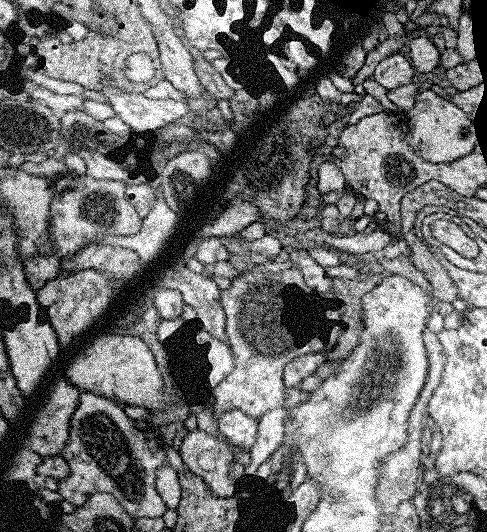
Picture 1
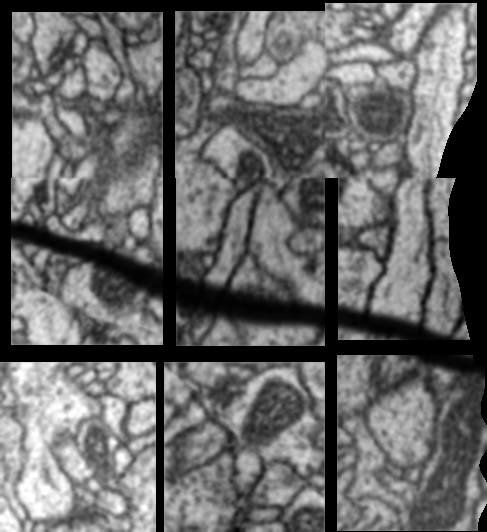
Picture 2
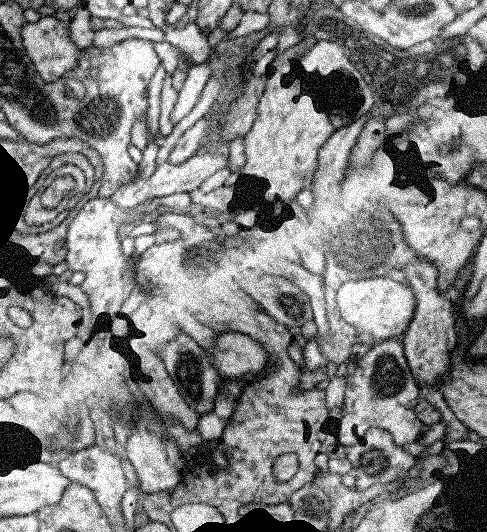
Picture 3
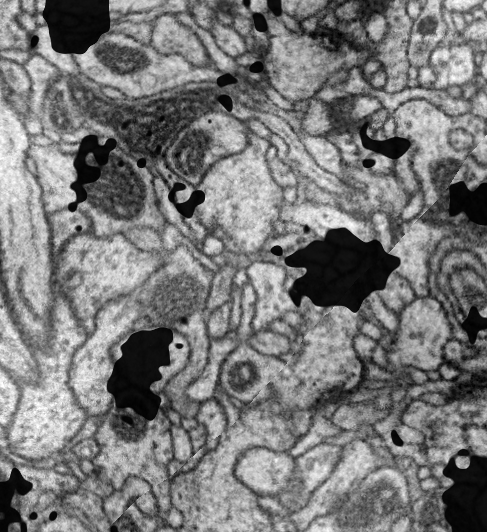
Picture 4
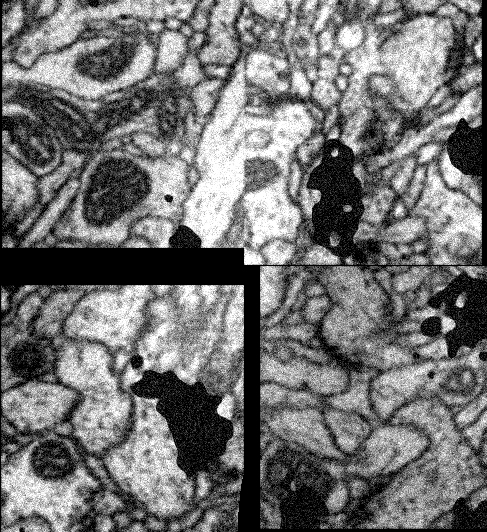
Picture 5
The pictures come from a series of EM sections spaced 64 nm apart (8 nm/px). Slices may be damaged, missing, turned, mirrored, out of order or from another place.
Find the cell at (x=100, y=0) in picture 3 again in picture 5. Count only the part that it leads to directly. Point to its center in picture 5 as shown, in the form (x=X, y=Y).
(x=270, y=73)

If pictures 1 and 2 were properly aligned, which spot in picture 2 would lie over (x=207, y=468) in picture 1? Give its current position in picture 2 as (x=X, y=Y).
(x=191, y=459)

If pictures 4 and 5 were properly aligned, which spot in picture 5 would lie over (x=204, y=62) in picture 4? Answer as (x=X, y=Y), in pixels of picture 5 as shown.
(x=22, y=60)

